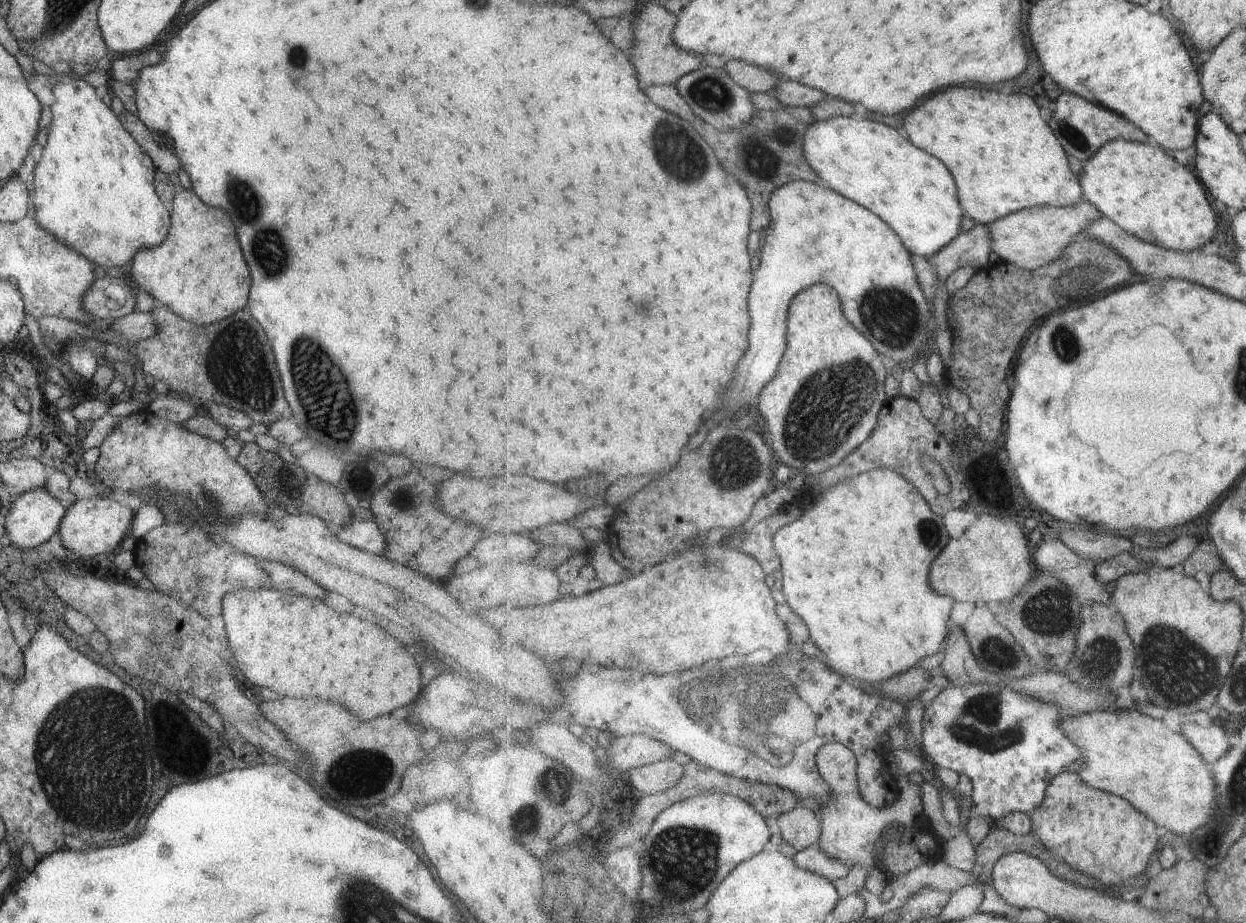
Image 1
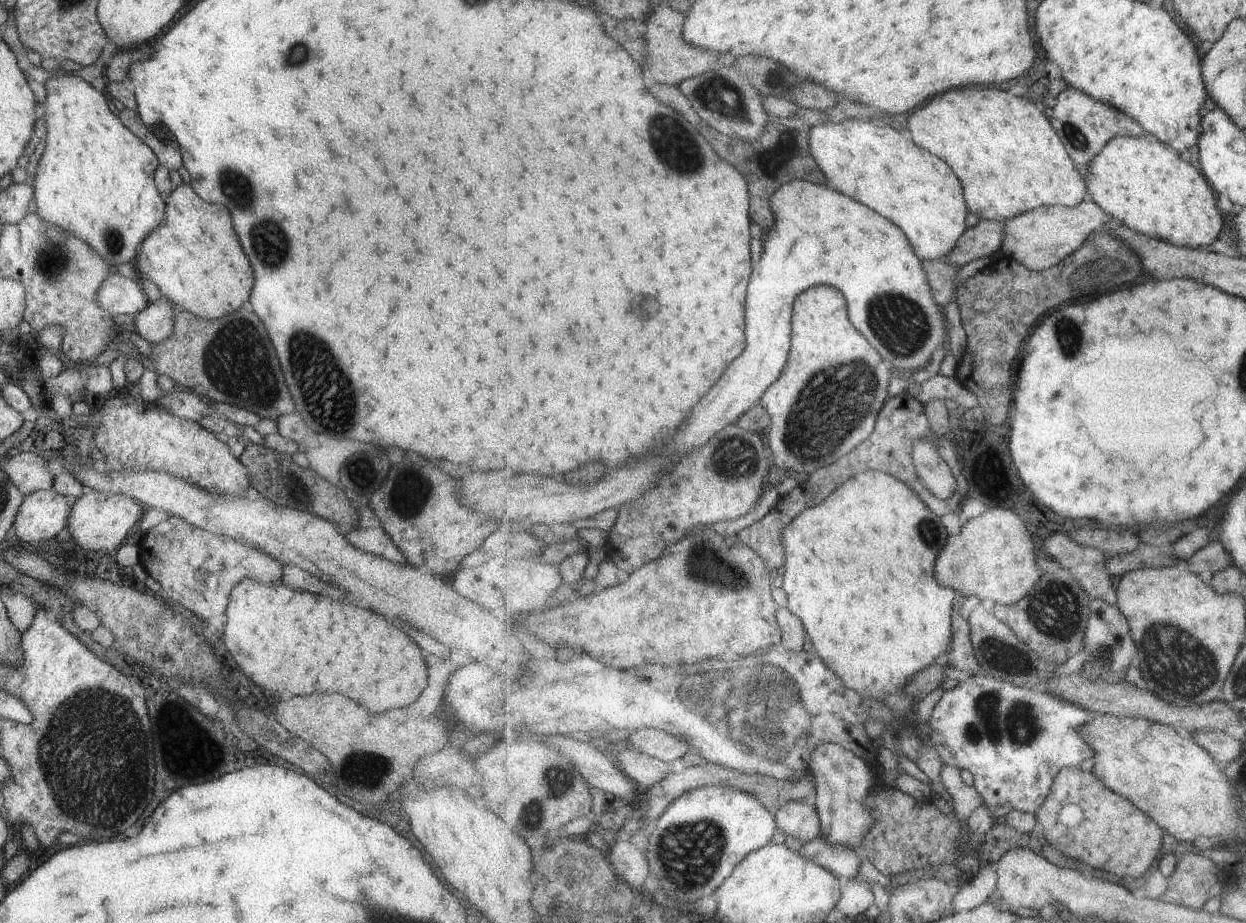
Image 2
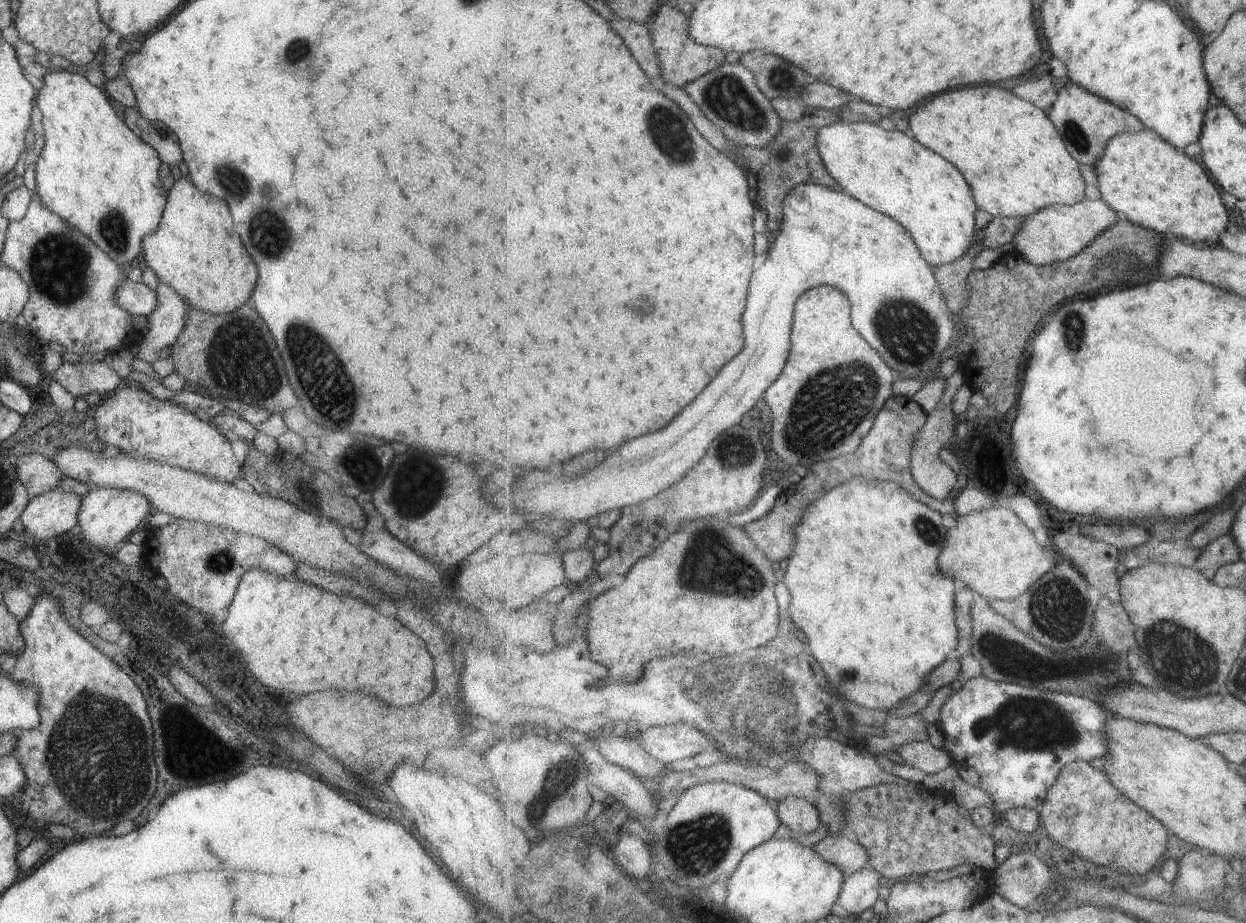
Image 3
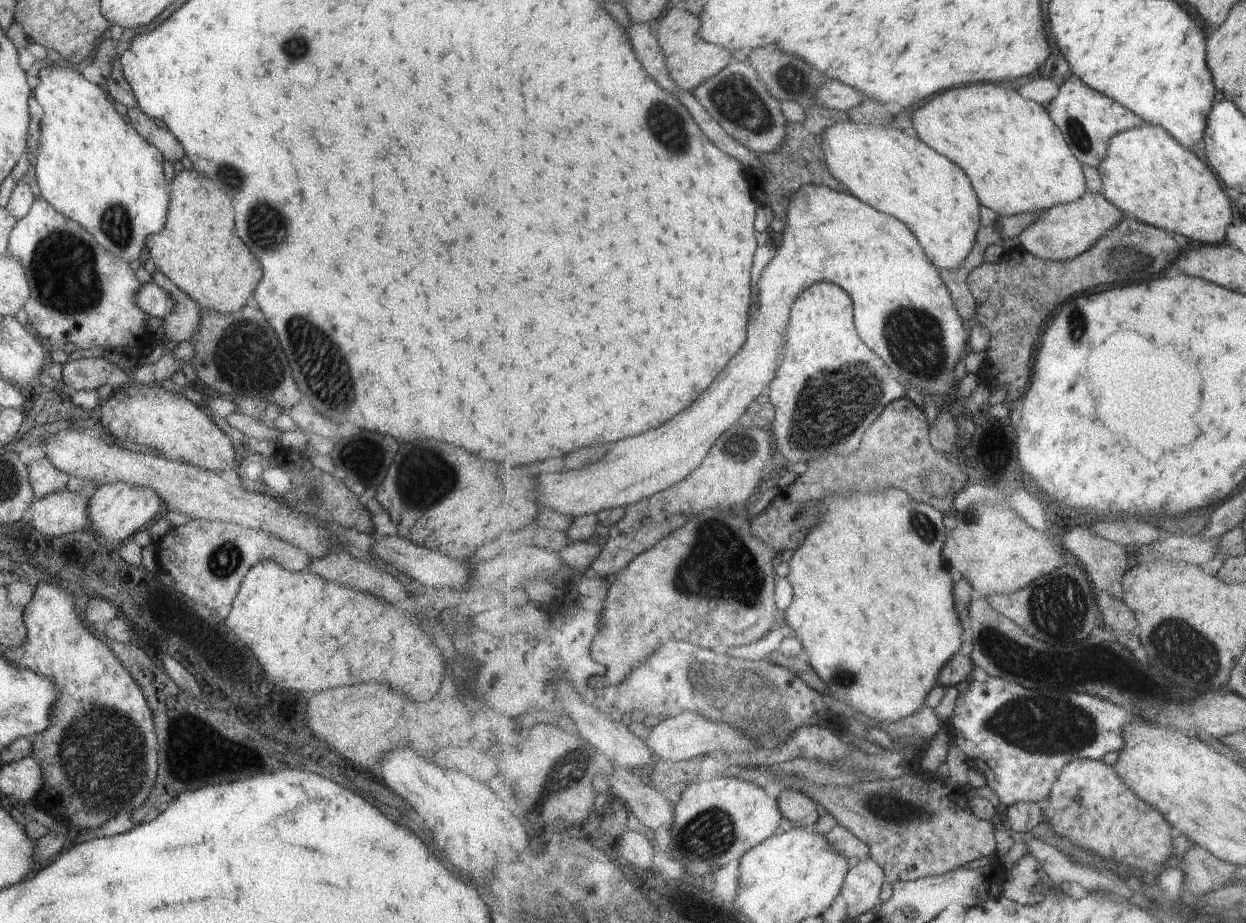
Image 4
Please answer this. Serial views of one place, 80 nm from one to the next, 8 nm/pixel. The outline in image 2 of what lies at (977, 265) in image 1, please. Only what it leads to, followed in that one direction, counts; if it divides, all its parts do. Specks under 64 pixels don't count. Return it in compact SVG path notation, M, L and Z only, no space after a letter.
M983 219L961 236L957 248L945 258L953 266L965 266L980 258L990 258L997 250L1002 250L1004 222Z

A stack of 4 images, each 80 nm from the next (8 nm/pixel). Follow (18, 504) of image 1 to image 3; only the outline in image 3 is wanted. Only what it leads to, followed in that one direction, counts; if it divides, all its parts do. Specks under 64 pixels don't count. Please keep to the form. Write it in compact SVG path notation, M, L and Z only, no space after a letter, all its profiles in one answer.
M59 487L29 499L18 518L23 532L33 538L53 538L73 528L82 497L63 492Z

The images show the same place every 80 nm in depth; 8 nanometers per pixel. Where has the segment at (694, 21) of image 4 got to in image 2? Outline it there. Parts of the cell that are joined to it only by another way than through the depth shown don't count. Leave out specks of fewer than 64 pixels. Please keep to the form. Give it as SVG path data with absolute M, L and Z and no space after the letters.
M662 3L655 6L653 13L645 19L644 58L648 82L680 86L685 80L714 70L715 52L705 51L689 45L683 36L686 15Z

